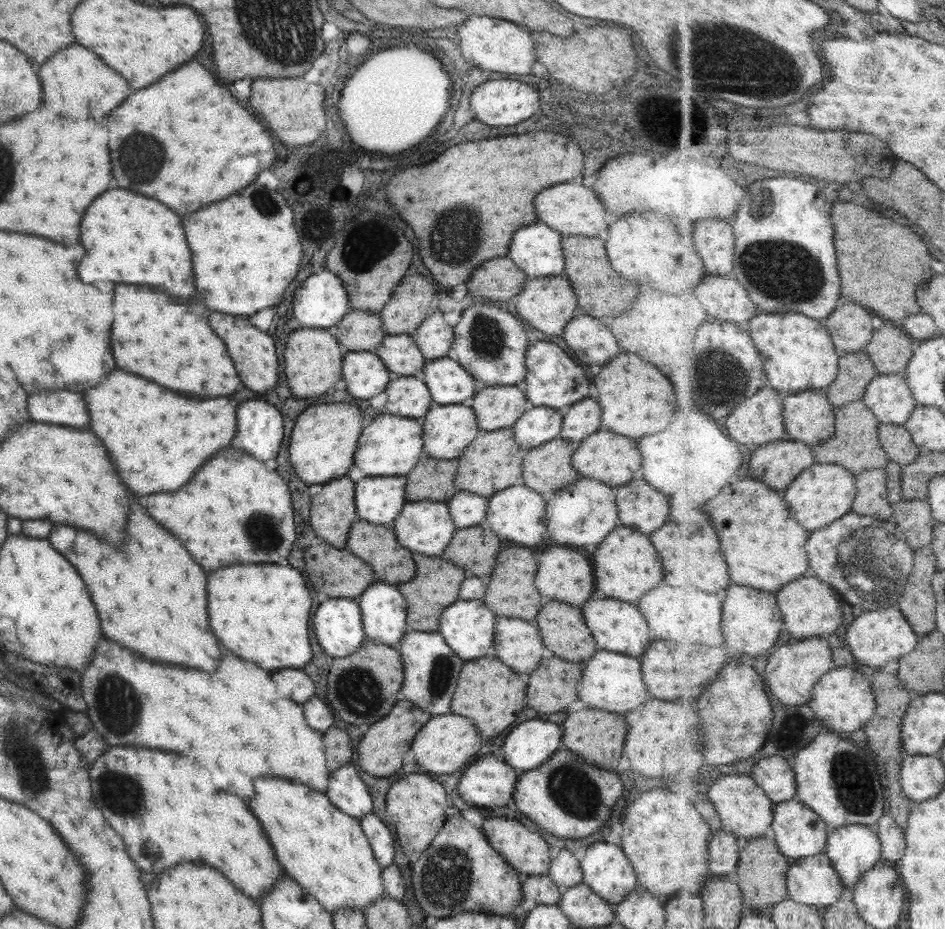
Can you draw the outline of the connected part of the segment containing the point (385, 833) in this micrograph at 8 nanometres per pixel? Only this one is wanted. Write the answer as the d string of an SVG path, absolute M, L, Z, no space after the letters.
M364 814L359 820L362 833L365 835L367 843L371 847L376 863L383 868L390 865L393 860L393 837L389 829L385 827L379 818L373 814Z

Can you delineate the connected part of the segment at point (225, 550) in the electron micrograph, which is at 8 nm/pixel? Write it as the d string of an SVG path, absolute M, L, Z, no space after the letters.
M223 448L203 466L199 466L191 482L185 482L175 492L149 494L145 502L141 498L141 504L145 504L145 510L157 524L181 540L181 546L203 570L215 570L241 562L273 562L285 566L291 544L295 540L294 512L289 498L287 484L279 478L277 472L267 472L263 462L257 462L241 450Z

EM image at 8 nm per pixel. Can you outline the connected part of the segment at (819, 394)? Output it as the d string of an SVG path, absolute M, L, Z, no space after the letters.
M807 390L786 395L783 406L787 441L815 446L829 441L835 434L834 404L823 391Z

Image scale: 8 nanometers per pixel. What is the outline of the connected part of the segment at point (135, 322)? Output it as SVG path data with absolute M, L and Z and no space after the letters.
M117 284L111 298L111 312L113 322L109 346L121 348L111 350L117 368L147 378L169 388L171 392L195 396L197 400L225 396L239 384L223 342L209 328L209 310L197 300L191 304L181 304L179 300L163 292L153 292L147 286Z

